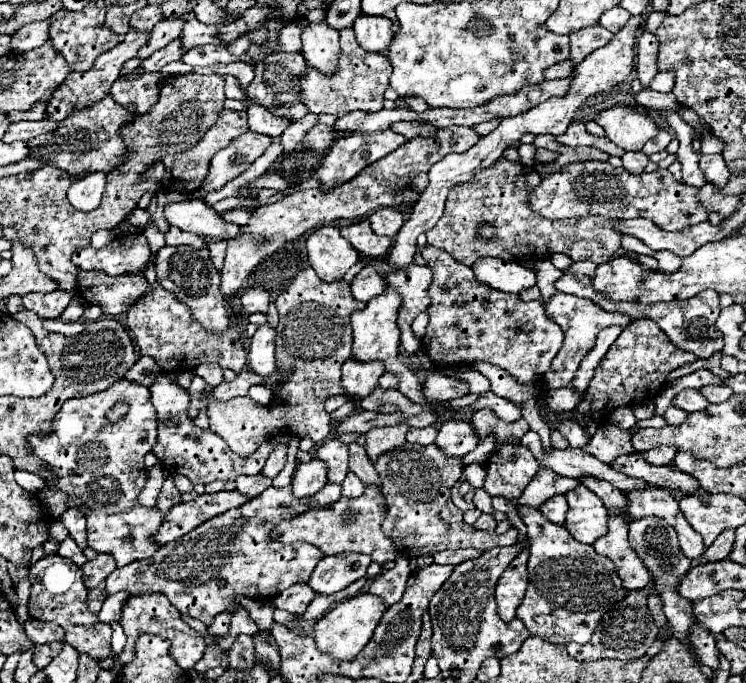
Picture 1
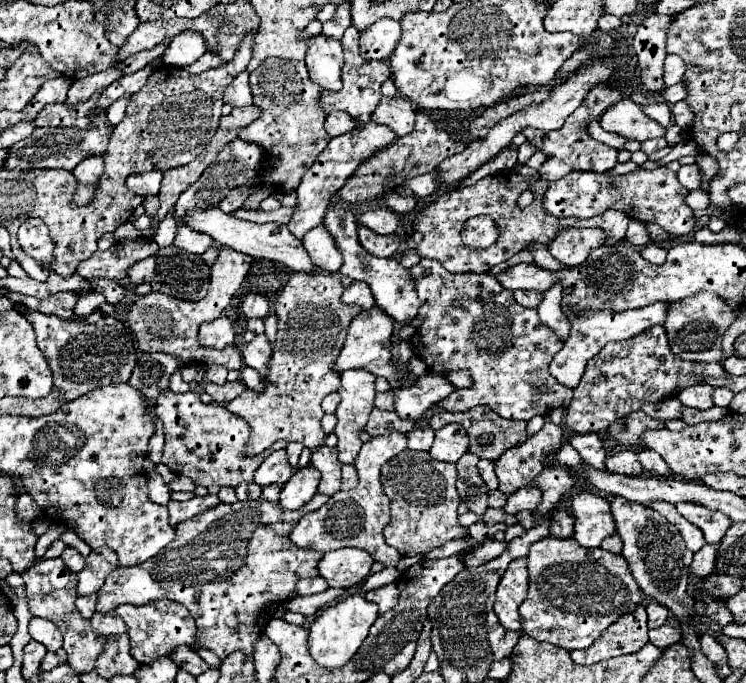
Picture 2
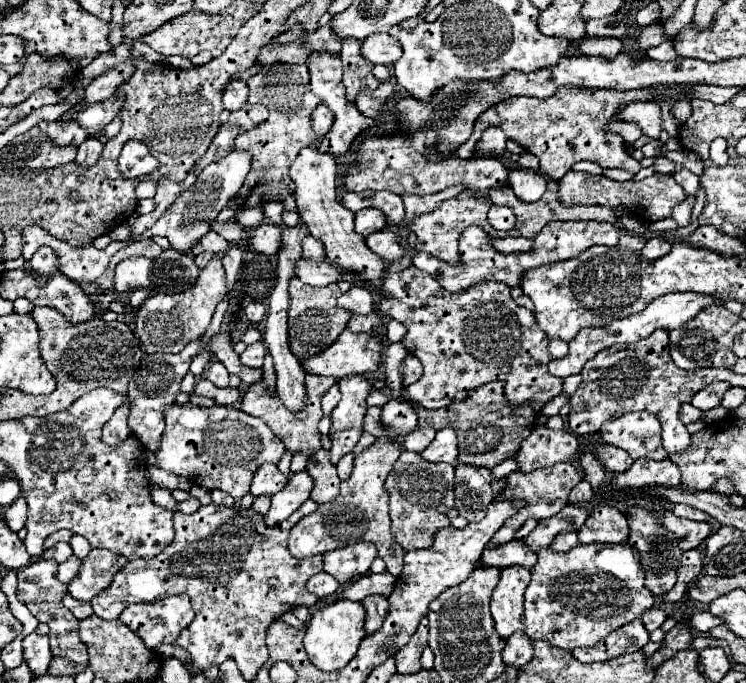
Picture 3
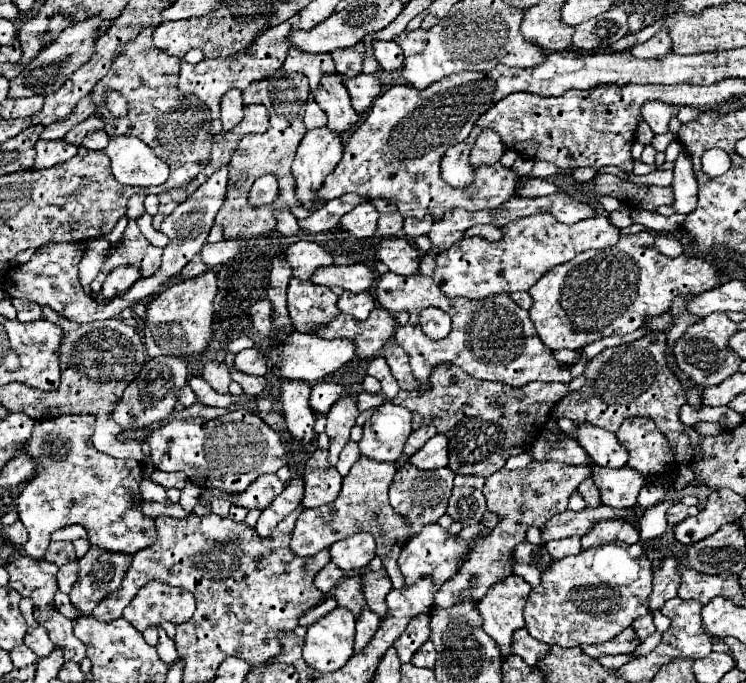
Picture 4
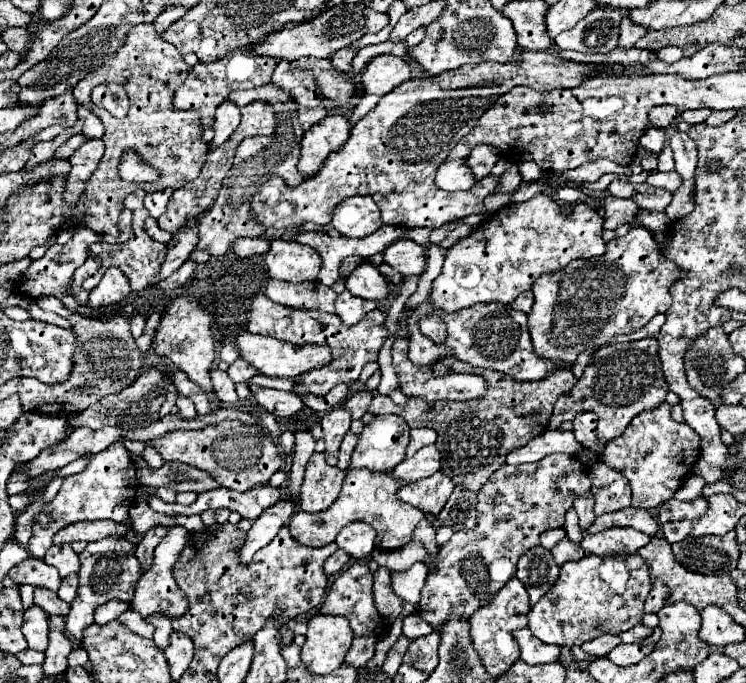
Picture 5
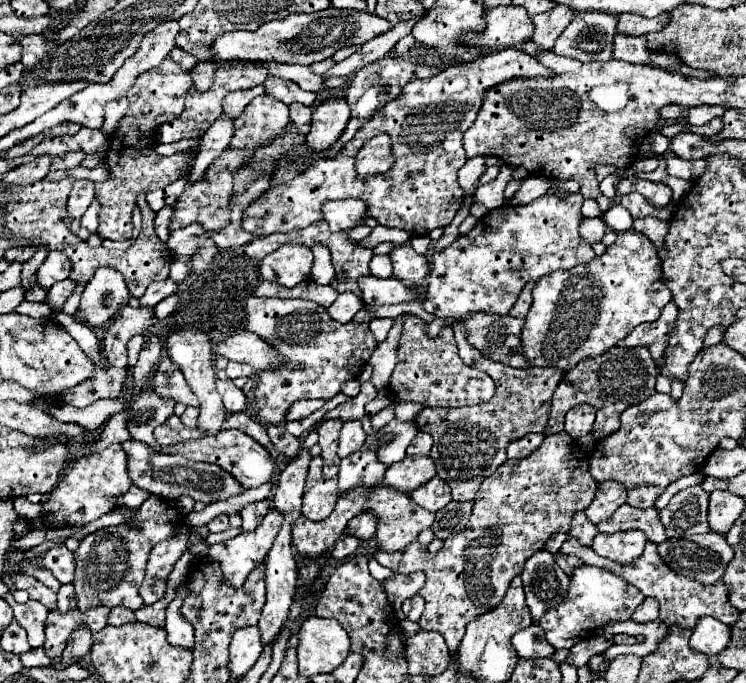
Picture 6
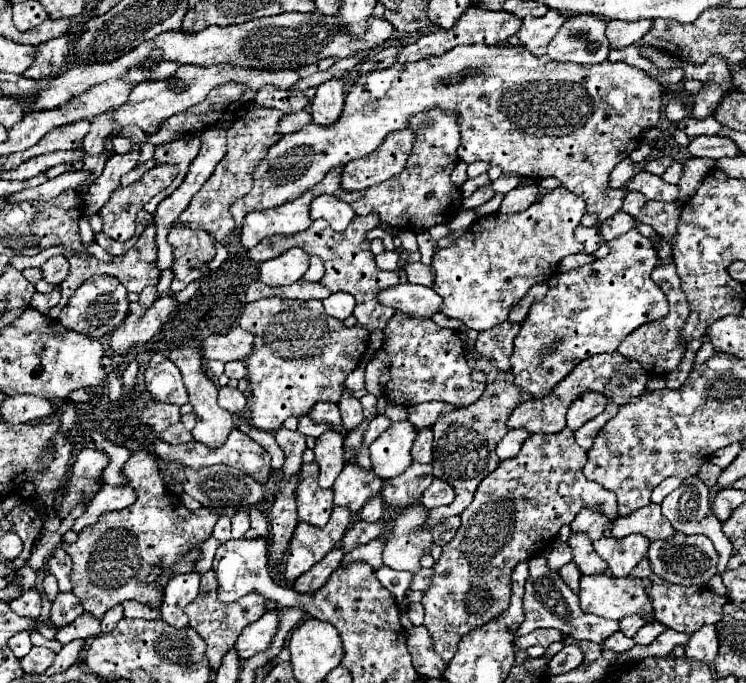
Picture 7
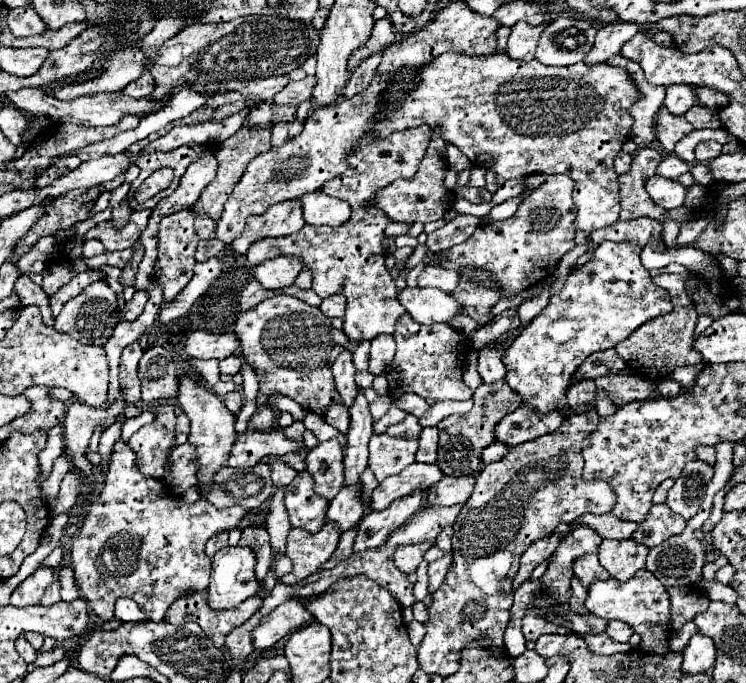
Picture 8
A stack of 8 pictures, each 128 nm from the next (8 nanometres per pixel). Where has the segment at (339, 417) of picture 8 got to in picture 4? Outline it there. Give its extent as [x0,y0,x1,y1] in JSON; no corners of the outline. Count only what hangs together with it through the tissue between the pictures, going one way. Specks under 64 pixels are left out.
[230,364,266,396]

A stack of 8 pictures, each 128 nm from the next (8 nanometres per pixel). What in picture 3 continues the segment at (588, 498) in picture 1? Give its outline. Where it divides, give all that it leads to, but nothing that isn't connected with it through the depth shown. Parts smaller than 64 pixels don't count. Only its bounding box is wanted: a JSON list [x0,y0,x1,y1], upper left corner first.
[578,504,628,544]

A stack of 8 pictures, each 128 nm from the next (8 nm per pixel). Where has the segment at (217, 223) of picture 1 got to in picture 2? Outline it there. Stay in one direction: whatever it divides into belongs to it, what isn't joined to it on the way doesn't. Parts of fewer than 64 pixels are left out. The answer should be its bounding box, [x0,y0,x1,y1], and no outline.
[182,206,314,274]

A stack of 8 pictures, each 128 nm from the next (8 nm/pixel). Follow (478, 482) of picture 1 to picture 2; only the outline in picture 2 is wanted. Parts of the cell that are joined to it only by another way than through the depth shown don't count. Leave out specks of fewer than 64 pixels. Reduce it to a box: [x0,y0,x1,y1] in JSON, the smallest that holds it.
[478,460,498,490]

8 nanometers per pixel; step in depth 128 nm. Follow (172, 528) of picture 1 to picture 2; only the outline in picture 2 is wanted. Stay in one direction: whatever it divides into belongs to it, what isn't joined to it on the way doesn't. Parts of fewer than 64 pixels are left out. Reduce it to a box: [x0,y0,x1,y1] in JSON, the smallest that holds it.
[168,494,220,528]

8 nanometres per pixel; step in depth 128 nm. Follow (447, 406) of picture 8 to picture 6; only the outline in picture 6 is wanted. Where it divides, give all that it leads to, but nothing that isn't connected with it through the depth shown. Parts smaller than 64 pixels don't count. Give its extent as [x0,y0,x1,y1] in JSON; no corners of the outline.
[394,402,422,422]

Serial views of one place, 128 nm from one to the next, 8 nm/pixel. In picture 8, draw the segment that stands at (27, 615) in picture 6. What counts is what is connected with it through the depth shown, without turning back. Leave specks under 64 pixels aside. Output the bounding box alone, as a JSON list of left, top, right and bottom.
[10,568,58,606]

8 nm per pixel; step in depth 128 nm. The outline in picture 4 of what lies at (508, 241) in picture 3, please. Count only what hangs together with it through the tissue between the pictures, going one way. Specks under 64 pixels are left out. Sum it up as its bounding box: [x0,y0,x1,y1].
[468,226,502,240]

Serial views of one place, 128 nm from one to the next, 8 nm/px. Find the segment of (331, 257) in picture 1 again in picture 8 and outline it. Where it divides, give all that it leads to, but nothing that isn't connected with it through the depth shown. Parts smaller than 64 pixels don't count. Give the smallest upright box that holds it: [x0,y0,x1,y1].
[254,256,304,290]

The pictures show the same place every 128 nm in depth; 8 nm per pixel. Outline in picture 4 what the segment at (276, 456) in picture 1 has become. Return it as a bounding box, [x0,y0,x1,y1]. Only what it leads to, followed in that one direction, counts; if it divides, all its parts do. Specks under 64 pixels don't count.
[234,474,284,510]

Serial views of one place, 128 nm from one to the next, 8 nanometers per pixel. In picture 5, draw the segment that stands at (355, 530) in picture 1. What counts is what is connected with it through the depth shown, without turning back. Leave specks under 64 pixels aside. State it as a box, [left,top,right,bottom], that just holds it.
[288,468,436,602]

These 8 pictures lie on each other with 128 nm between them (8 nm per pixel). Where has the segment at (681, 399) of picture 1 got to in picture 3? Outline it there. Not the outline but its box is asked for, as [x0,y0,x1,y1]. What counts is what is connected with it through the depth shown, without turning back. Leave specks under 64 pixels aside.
[690,382,730,410]

